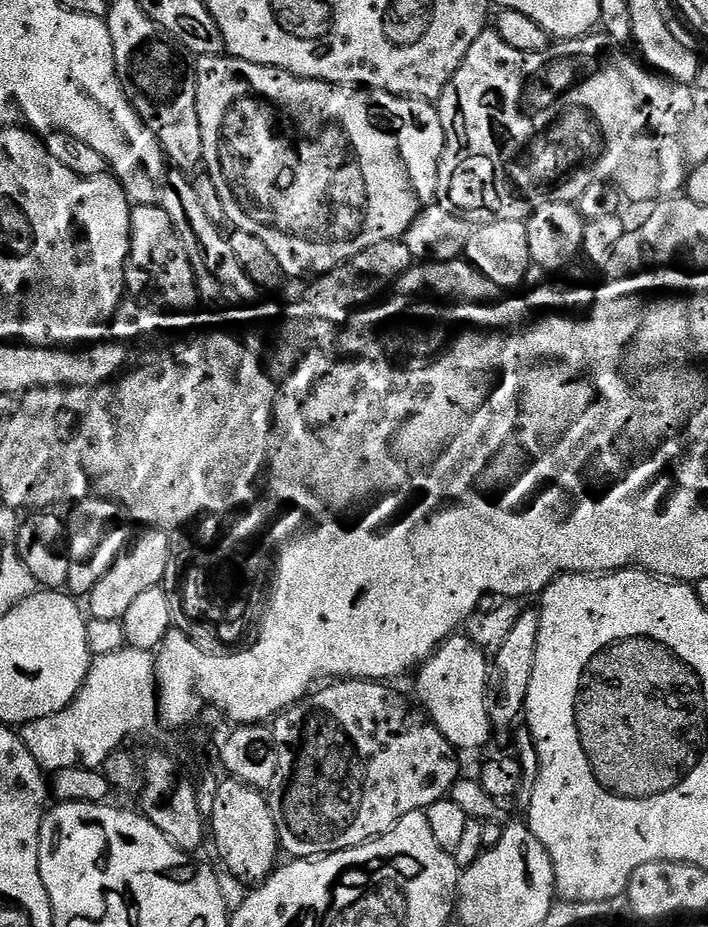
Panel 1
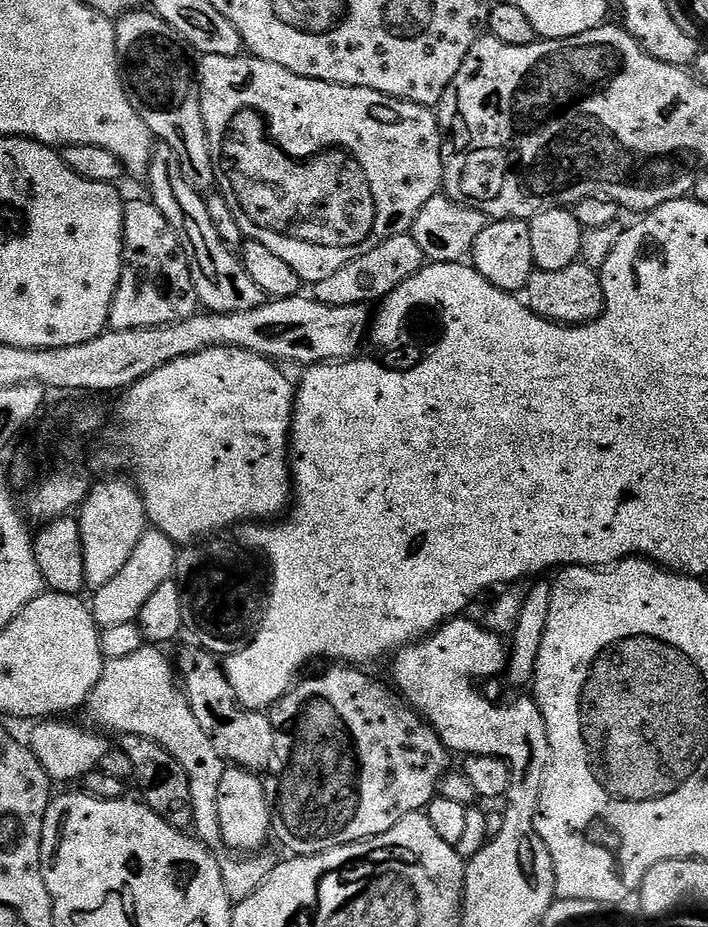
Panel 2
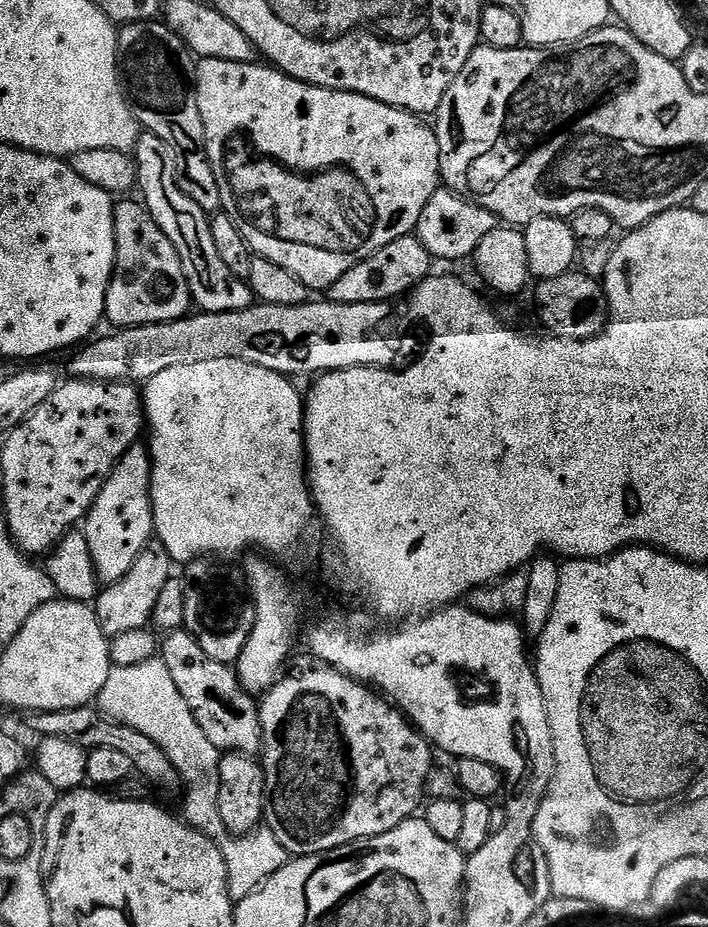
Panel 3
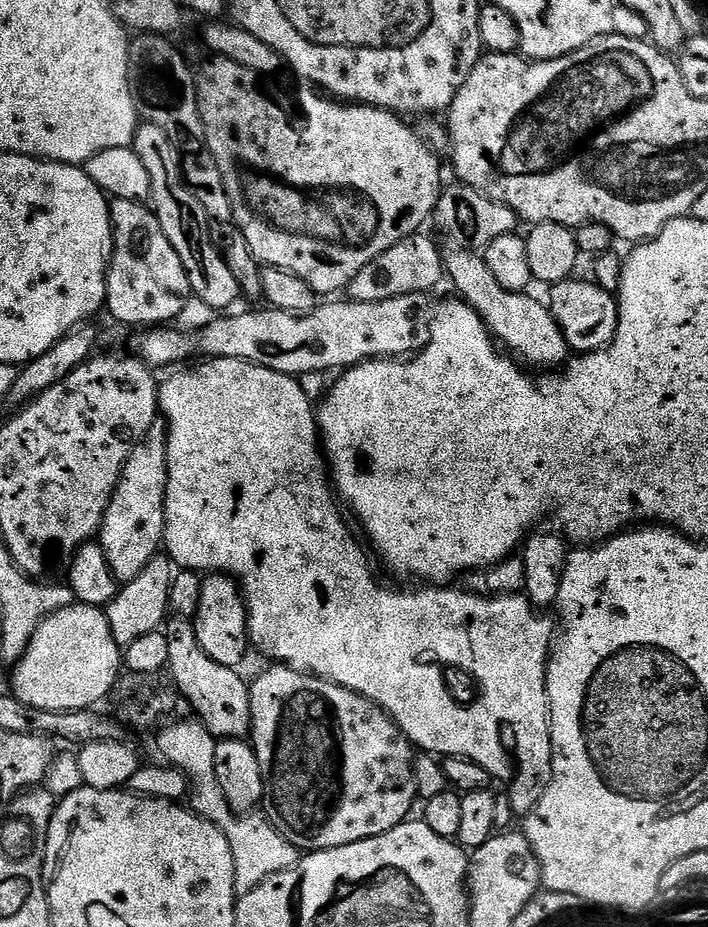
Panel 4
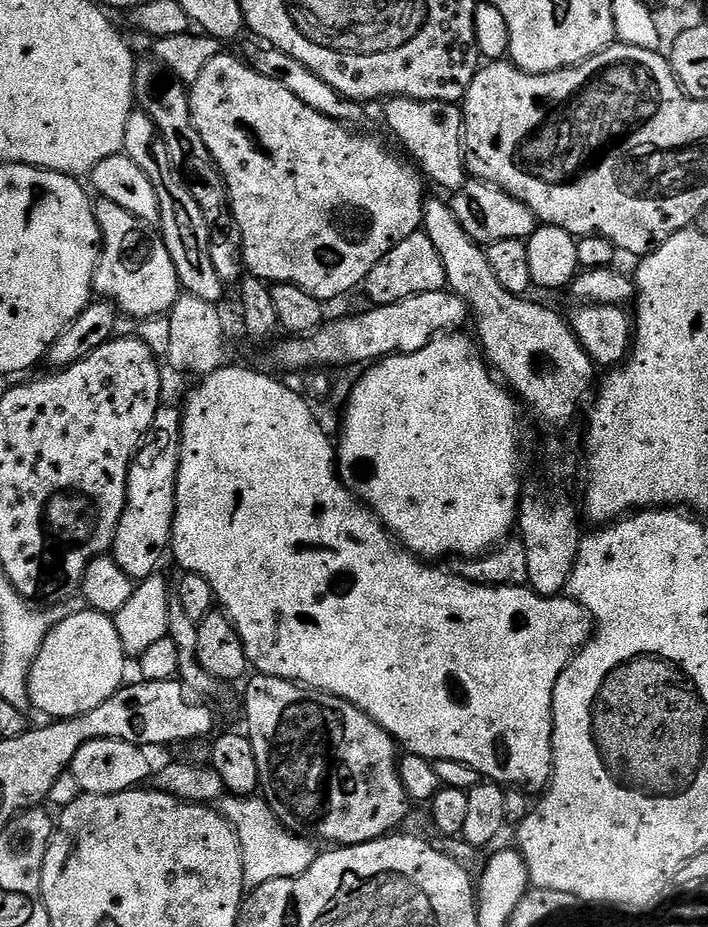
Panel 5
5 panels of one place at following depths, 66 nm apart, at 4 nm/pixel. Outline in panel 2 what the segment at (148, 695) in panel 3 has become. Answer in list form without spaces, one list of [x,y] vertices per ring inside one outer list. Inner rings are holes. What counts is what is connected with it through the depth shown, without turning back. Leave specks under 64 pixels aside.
[[[145,646],[127,658],[107,661],[94,690],[88,696],[86,713],[100,728],[109,728],[120,736],[138,734],[142,738],[150,738],[150,742],[158,742],[158,746],[166,749],[176,759],[178,766],[186,770],[186,778],[190,778],[191,831],[216,855],[226,894],[235,906],[246,902],[246,898],[250,898],[250,894],[262,886],[274,860],[265,854],[248,854],[237,858],[232,849],[225,846],[218,826],[216,799],[218,782],[226,761],[220,757],[218,750],[214,750],[210,738],[206,738],[206,730],[198,726],[198,718],[194,718],[188,697],[174,675],[173,661],[167,660],[160,652],[163,651],[159,647]]]

